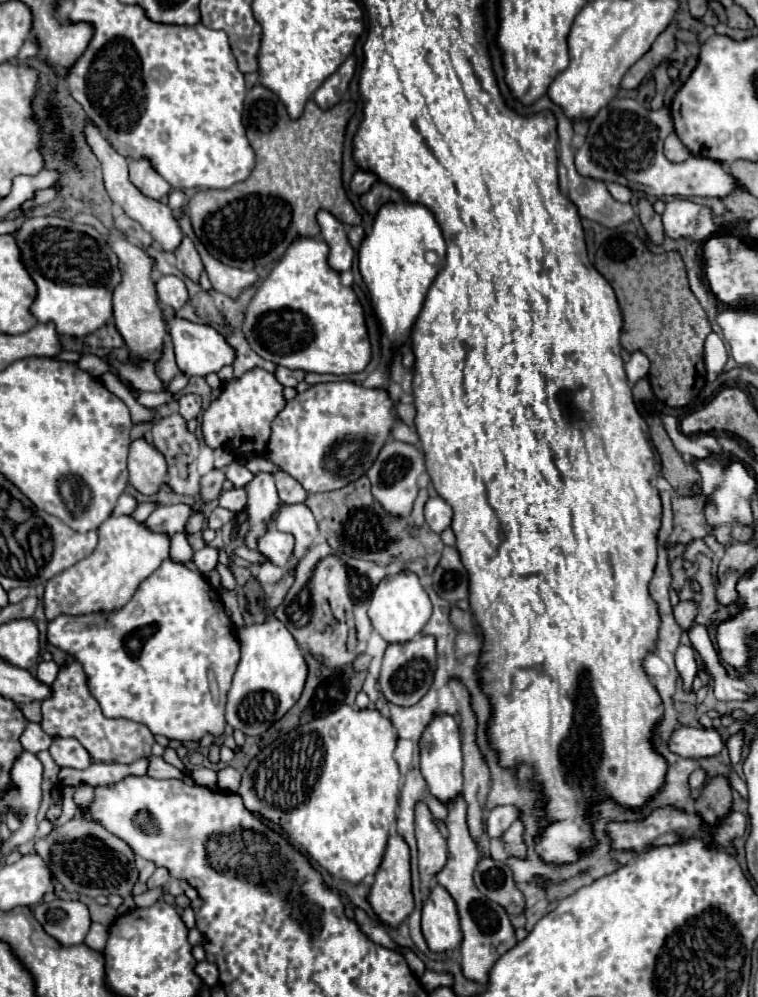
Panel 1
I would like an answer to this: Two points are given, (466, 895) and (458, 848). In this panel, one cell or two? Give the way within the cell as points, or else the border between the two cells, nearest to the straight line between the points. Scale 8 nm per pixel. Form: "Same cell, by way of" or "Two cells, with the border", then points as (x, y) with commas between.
Same cell, by way of (464, 872)

